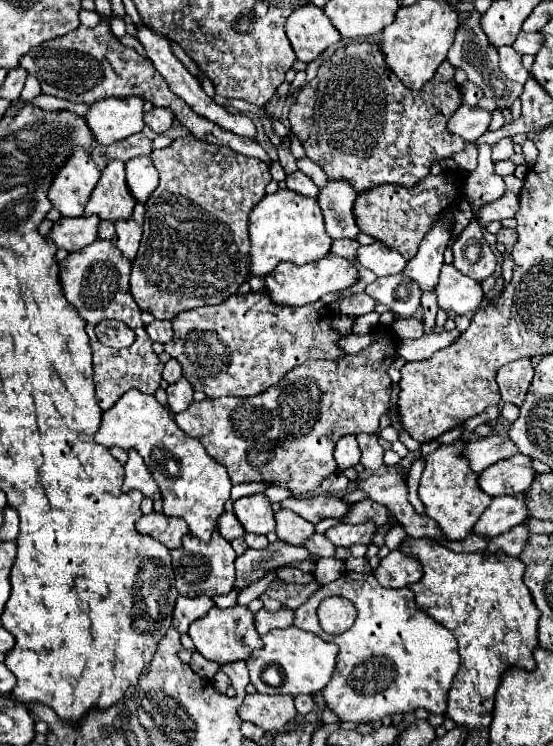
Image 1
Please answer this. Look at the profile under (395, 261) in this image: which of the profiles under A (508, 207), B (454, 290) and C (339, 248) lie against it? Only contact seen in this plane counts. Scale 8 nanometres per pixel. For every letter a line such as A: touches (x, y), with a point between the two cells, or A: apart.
A: apart
B: apart
C: touches (356, 253)

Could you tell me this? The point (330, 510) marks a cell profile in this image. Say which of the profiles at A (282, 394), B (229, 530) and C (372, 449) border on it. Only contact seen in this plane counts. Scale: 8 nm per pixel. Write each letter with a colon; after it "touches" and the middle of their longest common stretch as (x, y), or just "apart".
A: touches (301, 496)
B: apart
C: apart

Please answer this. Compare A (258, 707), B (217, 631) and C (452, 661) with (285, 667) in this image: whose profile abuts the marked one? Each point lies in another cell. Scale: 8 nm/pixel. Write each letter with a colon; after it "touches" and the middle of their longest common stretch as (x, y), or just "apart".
A: touches (275, 693)
B: touches (257, 648)
C: touches (324, 640)

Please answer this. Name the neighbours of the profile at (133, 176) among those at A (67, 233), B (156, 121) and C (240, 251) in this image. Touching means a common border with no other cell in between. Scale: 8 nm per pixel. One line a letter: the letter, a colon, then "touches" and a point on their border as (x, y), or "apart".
A: apart
B: apart
C: touches (158, 177)

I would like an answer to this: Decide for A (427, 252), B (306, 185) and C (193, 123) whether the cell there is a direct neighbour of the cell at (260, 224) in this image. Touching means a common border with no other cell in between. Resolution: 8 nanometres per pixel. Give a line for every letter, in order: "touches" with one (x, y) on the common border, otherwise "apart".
A: apart
B: touches (302, 194)
C: apart

